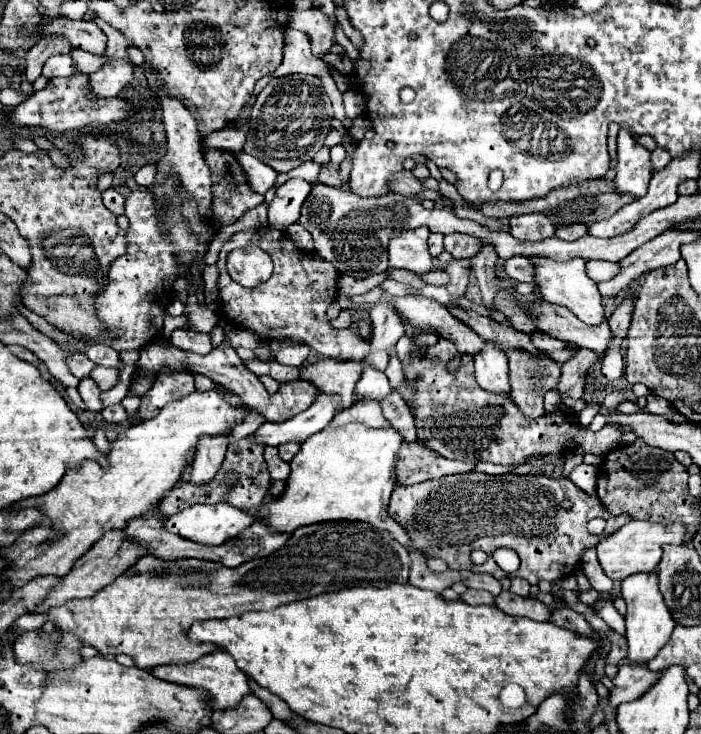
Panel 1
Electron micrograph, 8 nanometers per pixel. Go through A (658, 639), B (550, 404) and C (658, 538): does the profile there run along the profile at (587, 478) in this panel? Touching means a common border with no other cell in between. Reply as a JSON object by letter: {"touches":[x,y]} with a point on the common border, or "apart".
{"A":"apart","B":"apart","C":"apart"}

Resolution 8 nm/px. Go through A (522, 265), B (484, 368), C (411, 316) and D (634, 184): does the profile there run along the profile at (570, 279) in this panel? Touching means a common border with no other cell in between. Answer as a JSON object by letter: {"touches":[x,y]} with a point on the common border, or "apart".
{"A":{"touches":[533,269]},"B":"apart","C":"apart","D":"apart"}

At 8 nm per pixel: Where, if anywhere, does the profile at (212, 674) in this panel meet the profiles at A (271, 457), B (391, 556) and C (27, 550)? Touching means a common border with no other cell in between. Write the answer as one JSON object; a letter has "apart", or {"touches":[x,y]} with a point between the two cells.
{"A":"apart","B":{"touches":[185,662]},"C":"apart"}

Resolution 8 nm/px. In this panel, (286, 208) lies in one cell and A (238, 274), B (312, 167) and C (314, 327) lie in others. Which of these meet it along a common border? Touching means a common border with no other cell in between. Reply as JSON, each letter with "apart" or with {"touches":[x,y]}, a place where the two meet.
{"A":"apart","B":{"touches":[295,178]},"C":{"touches":[276,229]}}

